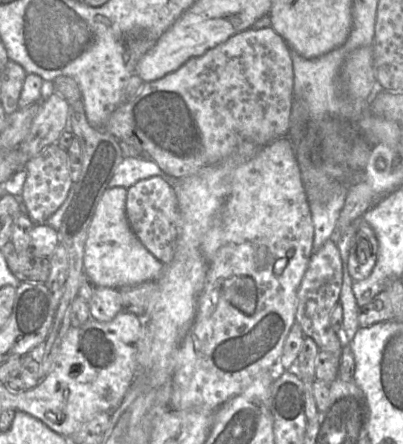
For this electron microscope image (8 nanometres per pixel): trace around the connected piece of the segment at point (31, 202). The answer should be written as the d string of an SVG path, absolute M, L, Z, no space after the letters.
M52 144L40 154L28 160L24 166L27 177L23 186L21 199L34 224L45 224L66 200L72 187L71 165L67 150Z

